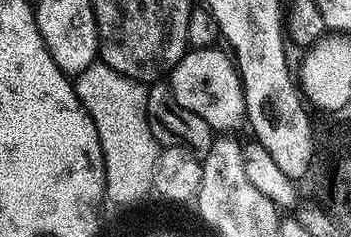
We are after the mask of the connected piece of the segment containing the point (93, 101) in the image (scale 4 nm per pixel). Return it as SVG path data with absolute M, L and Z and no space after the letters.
M102 61L91 63L73 82L78 100L89 113L101 141L103 166L106 169L106 198L110 202L112 199L115 203L135 205L139 199L152 194L153 169L159 152L158 143L148 125L147 87L117 73Z

